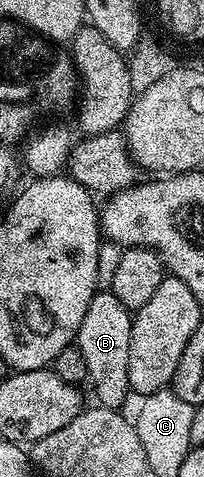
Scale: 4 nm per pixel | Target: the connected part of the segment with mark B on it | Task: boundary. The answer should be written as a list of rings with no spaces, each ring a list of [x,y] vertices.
[[[109,290],[96,291],[89,308],[76,332],[74,347],[81,350],[85,358],[87,380],[95,391],[100,405],[119,410],[125,396],[131,392],[129,386],[129,334],[131,333],[132,309],[127,308]]]

